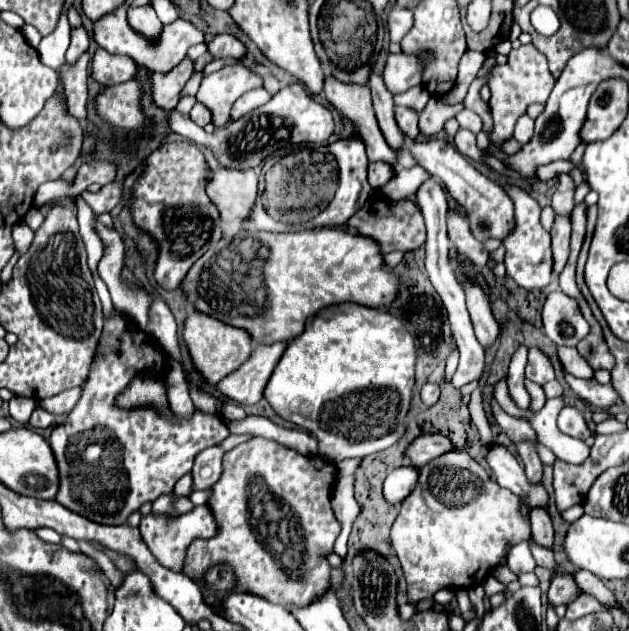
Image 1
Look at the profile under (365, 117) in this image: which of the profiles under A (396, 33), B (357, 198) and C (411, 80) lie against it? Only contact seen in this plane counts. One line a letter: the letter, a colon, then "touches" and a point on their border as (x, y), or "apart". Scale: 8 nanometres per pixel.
A: apart
B: touches (364, 147)
C: apart

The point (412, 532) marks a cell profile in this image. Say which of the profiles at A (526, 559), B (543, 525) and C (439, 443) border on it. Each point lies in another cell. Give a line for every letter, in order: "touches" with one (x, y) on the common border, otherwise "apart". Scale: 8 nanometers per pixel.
A: touches (518, 542)
B: touches (529, 525)
C: touches (436, 457)

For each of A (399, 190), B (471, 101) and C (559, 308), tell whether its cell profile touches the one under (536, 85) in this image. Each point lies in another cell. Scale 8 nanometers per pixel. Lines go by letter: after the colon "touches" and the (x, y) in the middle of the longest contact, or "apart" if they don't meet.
A: apart
B: touches (491, 118)
C: apart

